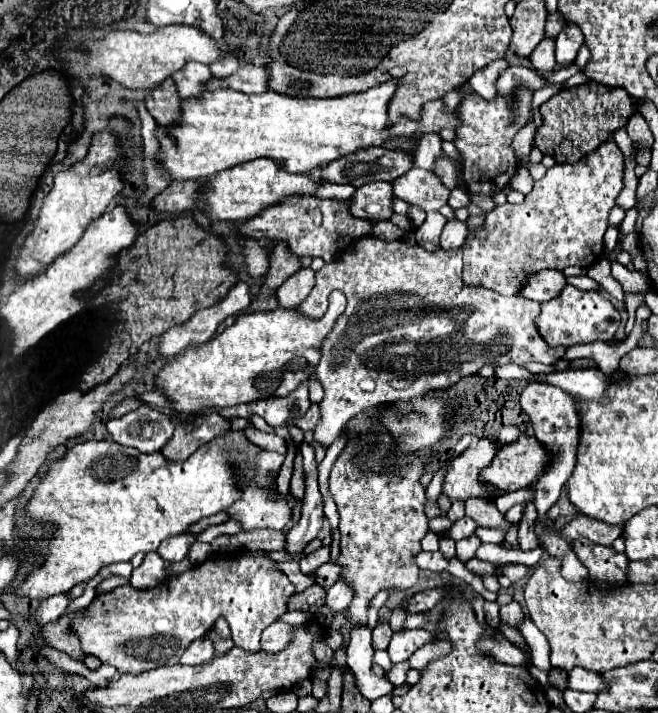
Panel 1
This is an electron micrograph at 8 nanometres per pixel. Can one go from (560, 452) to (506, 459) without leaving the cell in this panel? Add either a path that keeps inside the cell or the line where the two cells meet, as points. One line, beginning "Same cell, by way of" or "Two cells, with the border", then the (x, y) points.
Two cells, with the border (533, 486), (550, 460), (550, 452), (546, 449), (546, 446), (537, 442), (534, 436)

